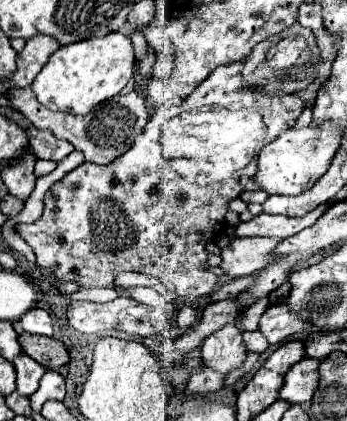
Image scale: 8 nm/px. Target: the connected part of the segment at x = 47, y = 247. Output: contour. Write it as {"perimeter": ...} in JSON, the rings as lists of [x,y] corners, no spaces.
{"perimeter":[[[244,59],[216,67],[180,107],[158,111],[146,123],[144,133],[136,137],[132,149],[114,161],[114,165],[82,163],[56,181],[44,195],[42,217],[30,225],[18,225],[18,233],[34,249],[38,265],[52,269],[60,281],[74,281],[78,287],[114,289],[118,273],[136,271],[160,279],[166,289],[176,291],[186,303],[192,303],[202,295],[210,295],[218,277],[208,271],[206,243],[224,233],[222,229],[226,225],[222,217],[228,203],[242,193],[238,177],[242,173],[252,177],[258,171],[256,153],[290,129],[302,113],[302,101],[293,94],[270,95],[252,89],[242,79],[242,67]]]}

